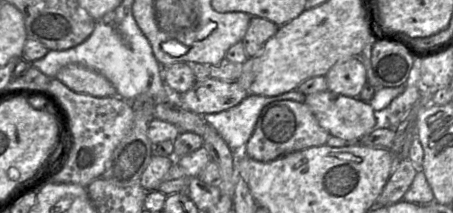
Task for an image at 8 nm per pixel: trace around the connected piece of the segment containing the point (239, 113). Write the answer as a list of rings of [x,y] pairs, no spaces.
[[[297,89],[276,96],[248,95],[230,109],[201,116],[235,153],[242,153],[265,106],[281,100],[304,102],[305,98]]]

